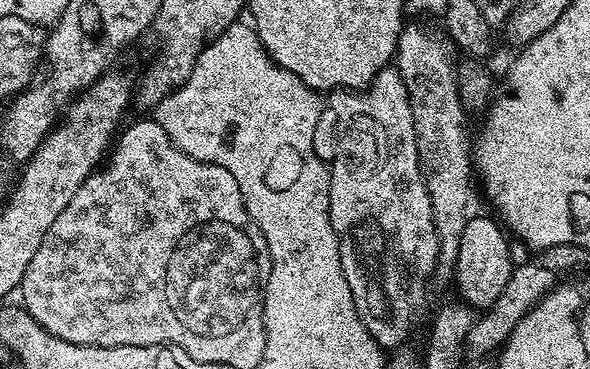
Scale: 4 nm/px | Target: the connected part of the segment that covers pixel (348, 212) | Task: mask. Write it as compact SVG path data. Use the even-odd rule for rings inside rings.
M396 67L381 69L377 78L360 91L337 91L332 97L337 116L337 154L329 169L329 218L337 232L343 275L351 287L361 324L382 350L393 351L408 342L409 324L417 313L417 304L425 297L425 280L434 276L439 252L431 199L421 178L411 99Z

